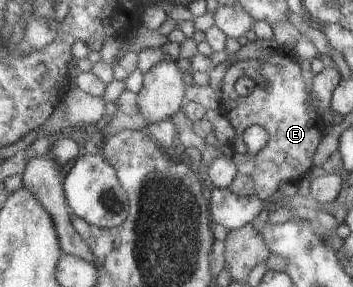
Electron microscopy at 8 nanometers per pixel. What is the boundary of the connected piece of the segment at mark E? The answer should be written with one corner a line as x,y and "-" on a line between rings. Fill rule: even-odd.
279,50
270,59
248,59
231,64
221,80
221,97
216,111
234,129
233,139
227,143
232,151
248,154
242,135
250,125
260,125
270,136
266,146
252,155
254,168
249,174
255,194
262,201
277,192
280,184
286,181
297,183
308,175
312,168
312,154
325,133
315,108
308,101
299,63
-
240,76
247,76
254,82
252,92
245,97
234,91
233,84

